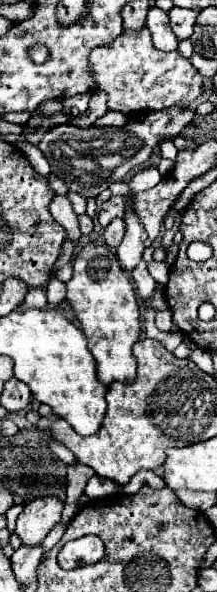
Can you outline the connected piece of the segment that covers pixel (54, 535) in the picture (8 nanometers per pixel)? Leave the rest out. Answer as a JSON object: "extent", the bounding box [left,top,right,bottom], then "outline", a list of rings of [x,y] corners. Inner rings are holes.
{"extent":[43,522,65,554],"outline":[[[59,522],[59,524],[55,524],[55,528],[49,532],[49,536],[43,540],[43,548],[45,548],[45,554],[49,552],[49,548],[51,546],[55,546],[59,540],[61,540],[61,536],[63,536],[63,532],[65,532],[65,526]]]}

